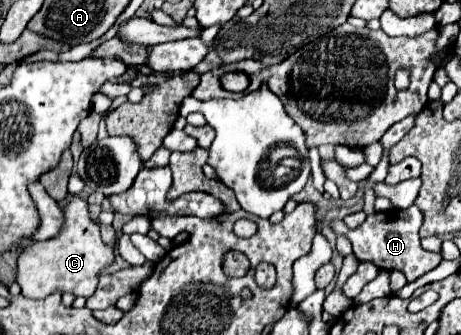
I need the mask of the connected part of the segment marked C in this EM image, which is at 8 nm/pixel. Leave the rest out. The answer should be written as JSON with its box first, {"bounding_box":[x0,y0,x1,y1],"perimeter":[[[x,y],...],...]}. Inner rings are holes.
{"bounding_box":[16,197,114,299],"perimeter":[[[72,197],[62,211],[64,223],[60,233],[48,241],[32,241],[24,245],[18,255],[16,281],[22,287],[22,293],[30,299],[44,299],[52,291],[70,291],[76,297],[90,297],[96,291],[100,271],[114,261],[114,251],[102,241],[100,229],[90,219],[88,203],[84,199]]]}

